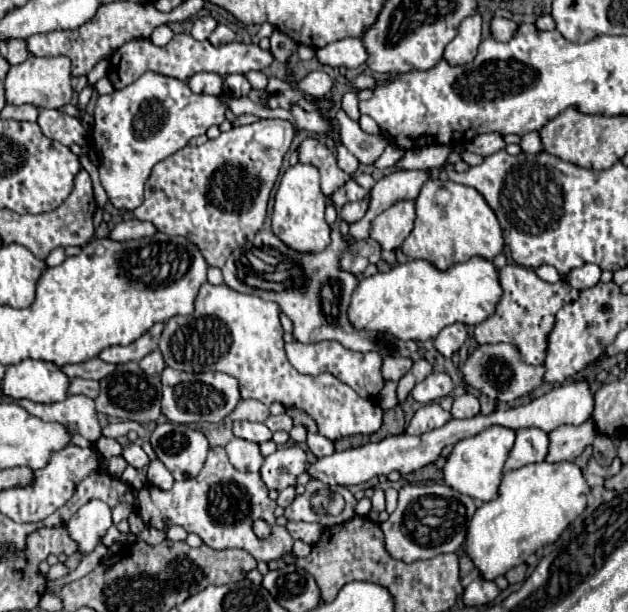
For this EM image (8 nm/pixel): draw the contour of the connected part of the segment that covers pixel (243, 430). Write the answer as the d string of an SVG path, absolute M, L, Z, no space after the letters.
M234 421L232 431L236 437L254 441L254 443L264 443L272 439L272 431L264 423L252 423L252 421Z

